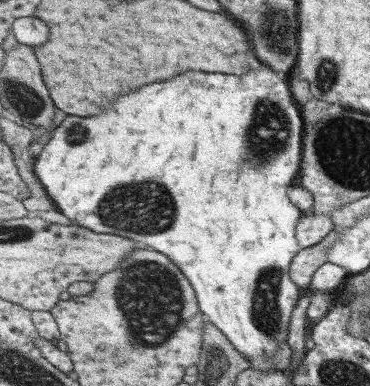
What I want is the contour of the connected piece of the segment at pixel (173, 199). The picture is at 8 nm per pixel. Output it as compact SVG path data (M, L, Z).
M262 62L250 64L248 74L244 76L208 76L198 70L184 72L176 78L170 78L168 82L156 82L148 84L144 88L138 88L136 92L120 96L106 112L100 112L98 116L60 116L56 126L52 128L52 138L42 148L42 152L36 158L36 176L42 180L42 186L48 190L48 194L54 198L58 212L64 214L74 226L90 228L98 234L114 234L122 238L130 238L144 248L158 250L172 258L176 266L186 274L186 278L192 282L196 290L196 298L200 302L202 312L206 314L206 320L216 324L216 328L224 330L226 338L248 358L252 358L254 368L260 370L274 370L272 364L274 354L280 348L280 342L286 342L286 336L290 334L290 316L298 304L300 298L300 286L292 280L292 260L300 254L300 242L296 236L296 228L300 222L300 208L294 206L288 198L288 188L298 184L300 178L300 114L302 106L296 100L290 82L286 80L286 74L276 74L272 68L268 68Z

